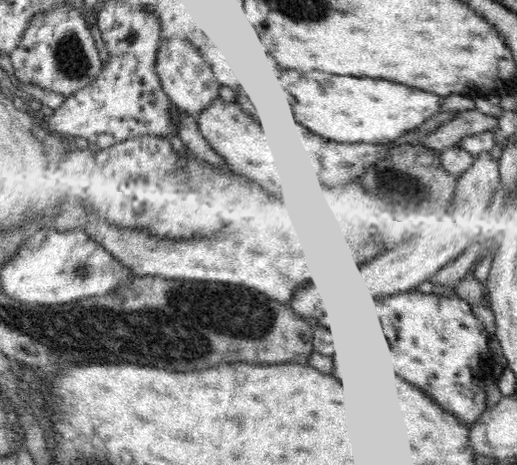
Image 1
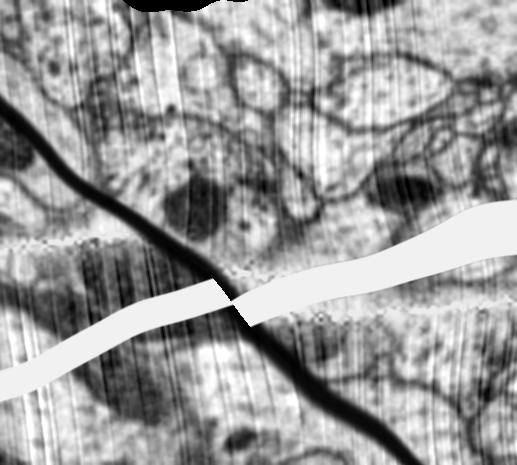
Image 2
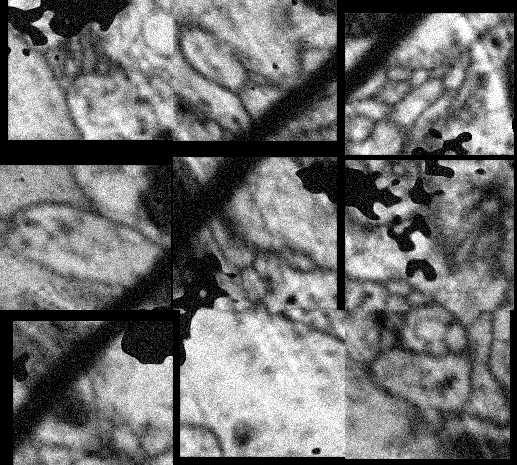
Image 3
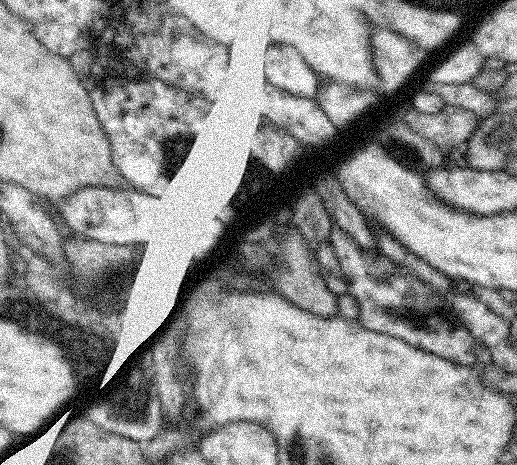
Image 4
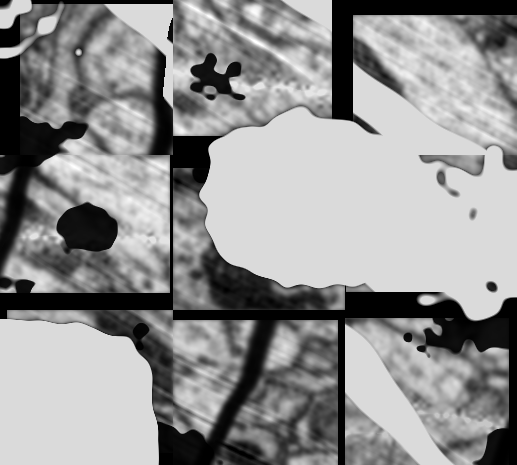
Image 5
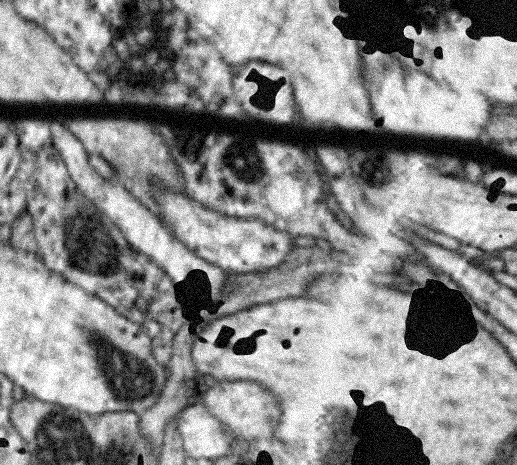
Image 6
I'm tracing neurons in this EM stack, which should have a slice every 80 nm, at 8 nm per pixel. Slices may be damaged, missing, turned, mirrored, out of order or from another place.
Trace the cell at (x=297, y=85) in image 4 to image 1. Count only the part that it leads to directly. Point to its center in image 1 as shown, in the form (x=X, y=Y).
(x=188, y=79)

